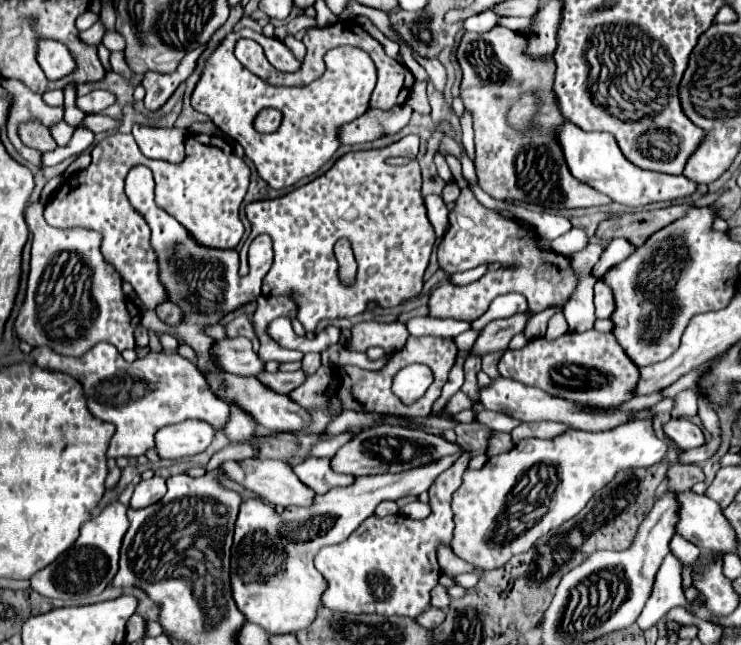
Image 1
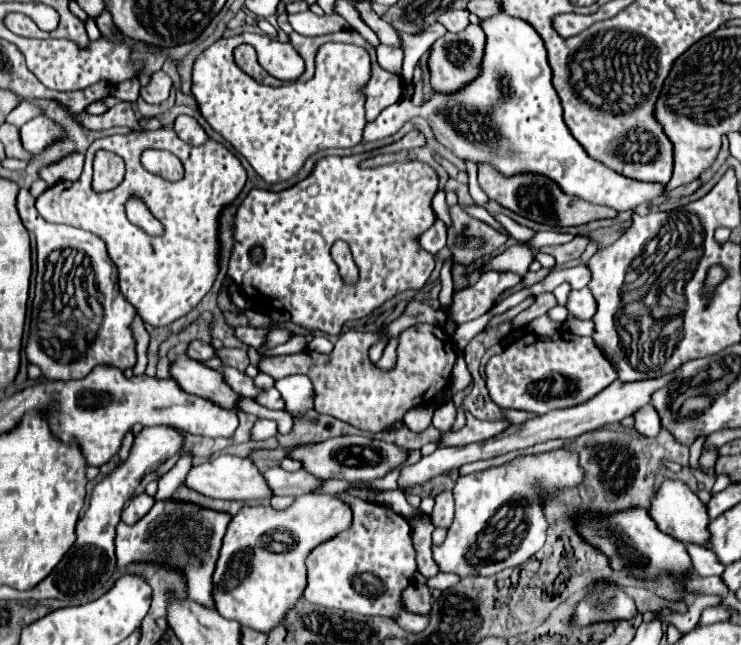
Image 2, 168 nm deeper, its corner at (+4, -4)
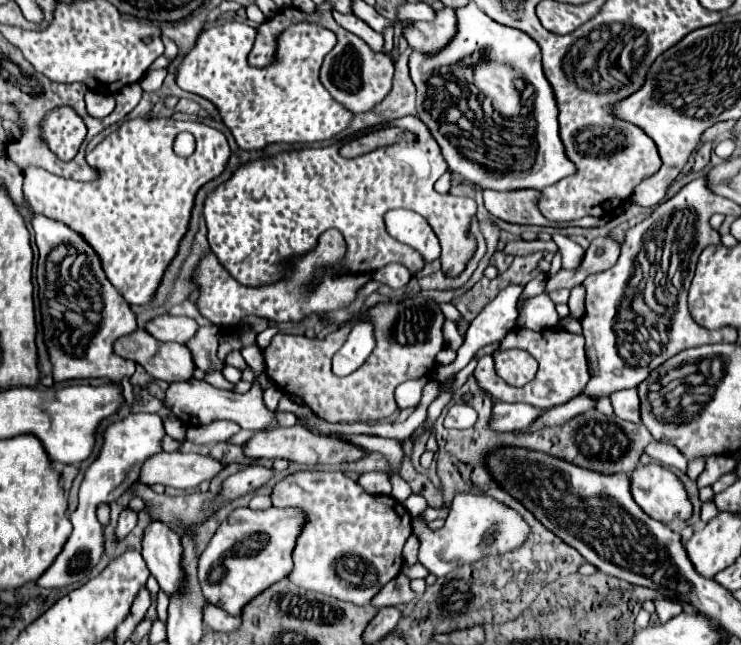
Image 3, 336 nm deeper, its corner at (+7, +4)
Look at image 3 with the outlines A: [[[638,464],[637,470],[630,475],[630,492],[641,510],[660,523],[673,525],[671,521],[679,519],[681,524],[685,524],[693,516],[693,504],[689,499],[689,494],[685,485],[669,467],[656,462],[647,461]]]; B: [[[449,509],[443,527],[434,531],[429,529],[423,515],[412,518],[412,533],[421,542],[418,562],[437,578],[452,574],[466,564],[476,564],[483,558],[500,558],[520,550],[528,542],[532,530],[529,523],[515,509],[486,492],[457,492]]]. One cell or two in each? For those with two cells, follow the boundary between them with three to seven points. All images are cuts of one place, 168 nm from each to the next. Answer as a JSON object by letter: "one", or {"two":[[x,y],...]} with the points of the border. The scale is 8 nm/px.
{"A":"one","B":"one"}

